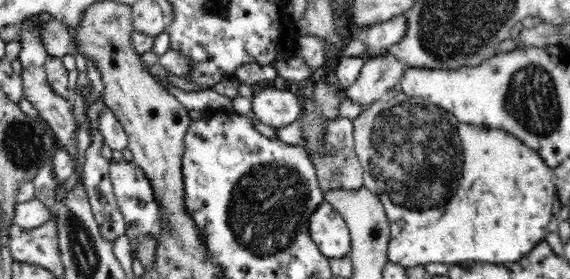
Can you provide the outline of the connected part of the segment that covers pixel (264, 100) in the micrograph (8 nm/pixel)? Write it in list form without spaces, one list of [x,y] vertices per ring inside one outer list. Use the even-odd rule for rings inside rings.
[[[268,88],[253,98],[253,112],[268,129],[277,129],[297,122],[301,114],[300,102],[288,90]]]

